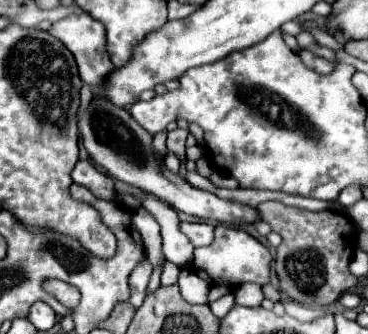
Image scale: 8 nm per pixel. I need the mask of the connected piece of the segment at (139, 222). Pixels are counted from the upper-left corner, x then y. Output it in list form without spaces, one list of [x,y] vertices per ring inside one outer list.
[[[143,207],[139,209],[131,209],[133,211],[133,221],[135,227],[139,229],[143,241],[145,241],[145,249],[147,249],[147,259],[151,263],[151,267],[157,267],[161,261],[165,261],[165,255],[161,251],[161,233],[159,233],[159,223],[155,221],[155,217],[145,211]]]

